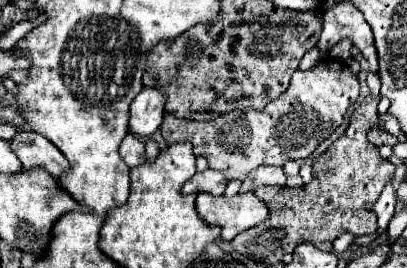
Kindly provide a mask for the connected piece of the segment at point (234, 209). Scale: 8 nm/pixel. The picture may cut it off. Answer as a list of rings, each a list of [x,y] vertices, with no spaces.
[[[198,193],[196,209],[204,221],[222,227],[224,241],[232,241],[236,235],[266,221],[268,217],[268,207],[254,193],[234,197]]]

